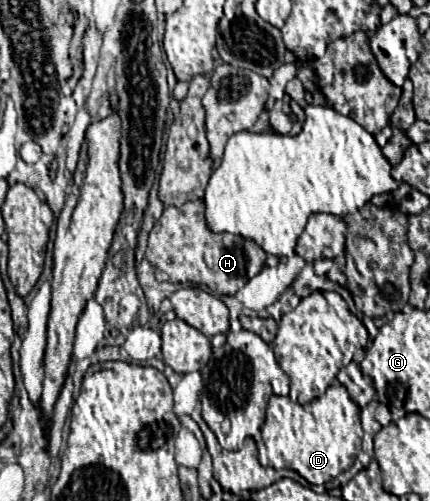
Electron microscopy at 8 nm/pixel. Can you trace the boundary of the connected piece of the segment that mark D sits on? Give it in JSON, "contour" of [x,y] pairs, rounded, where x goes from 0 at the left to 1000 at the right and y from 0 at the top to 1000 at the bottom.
{"contour":[[[777,762],[744,794],[712,810],[665,790],[633,790],[607,854],[609,886],[598,886],[600,916],[614,932],[688,938],[721,966],[753,966],[809,938],[840,900],[844,856],[837,818],[814,798],[805,774]]]}

